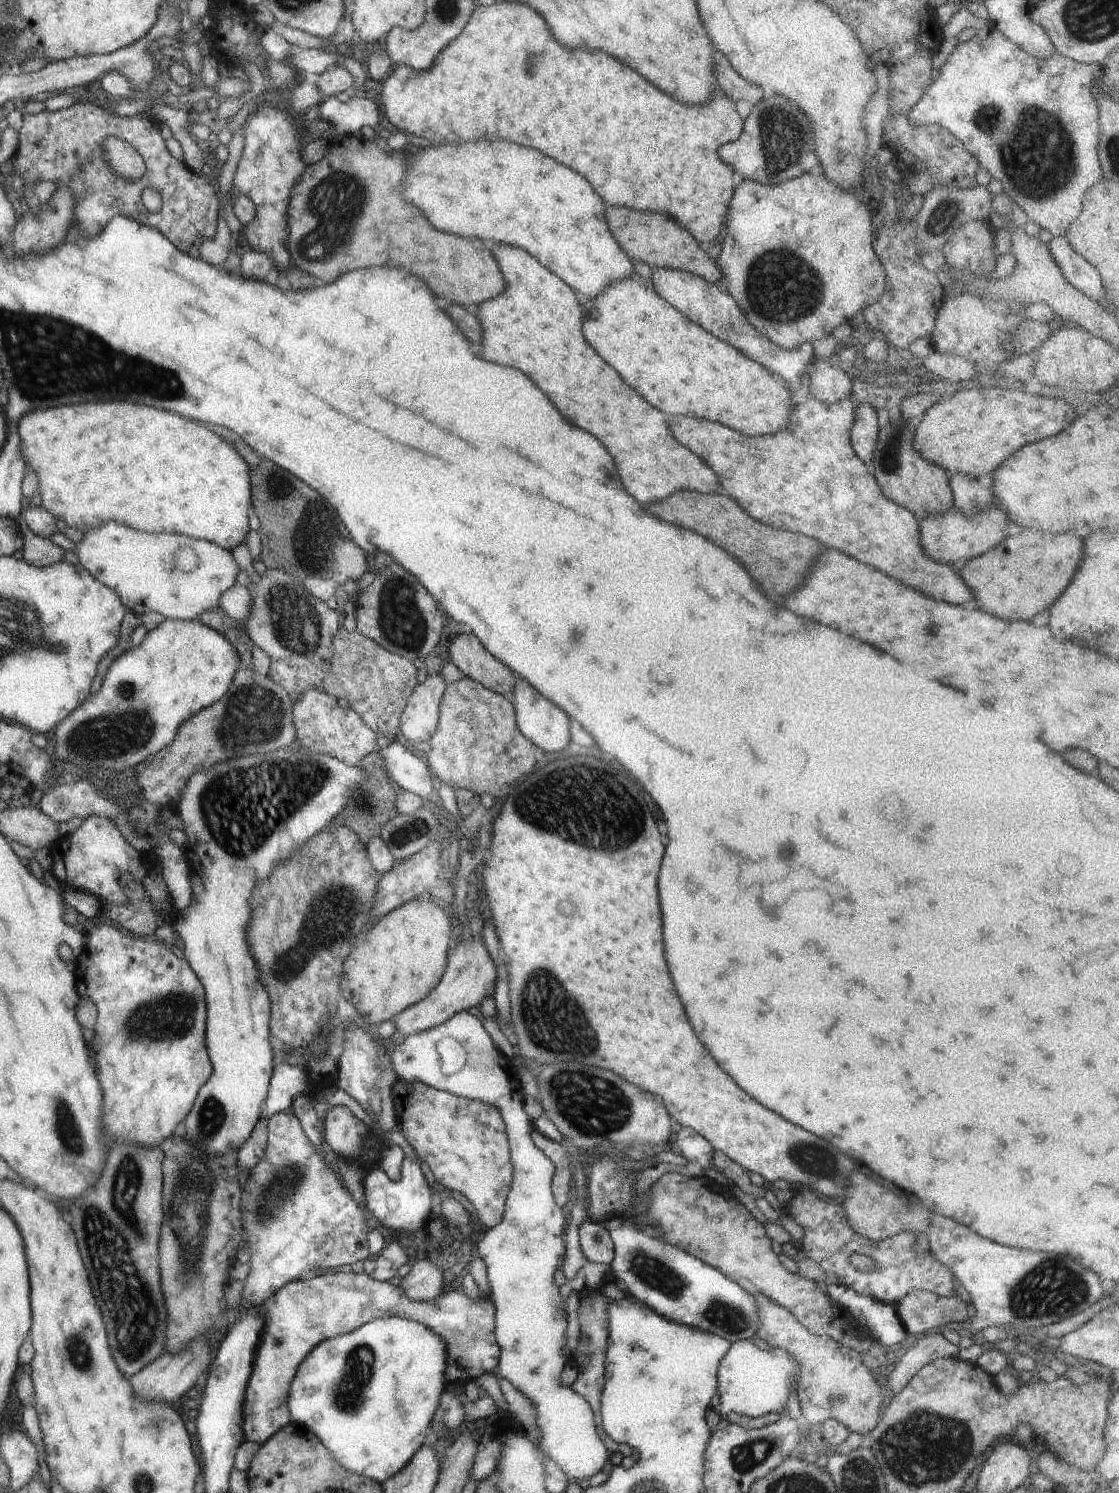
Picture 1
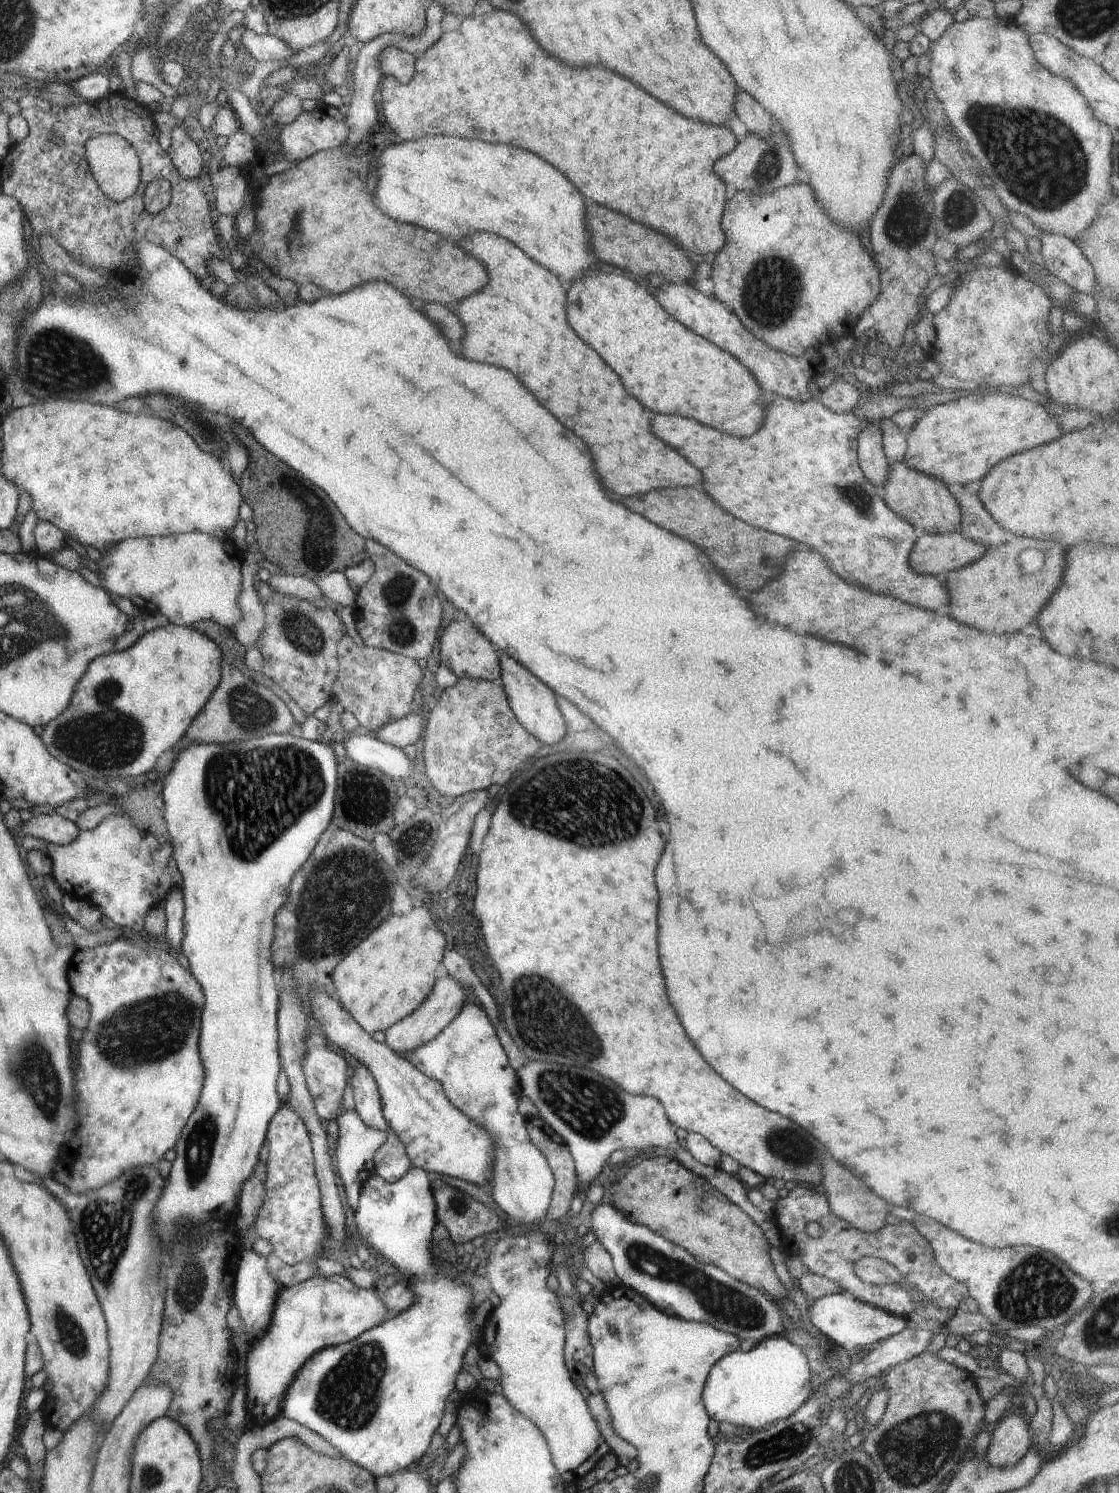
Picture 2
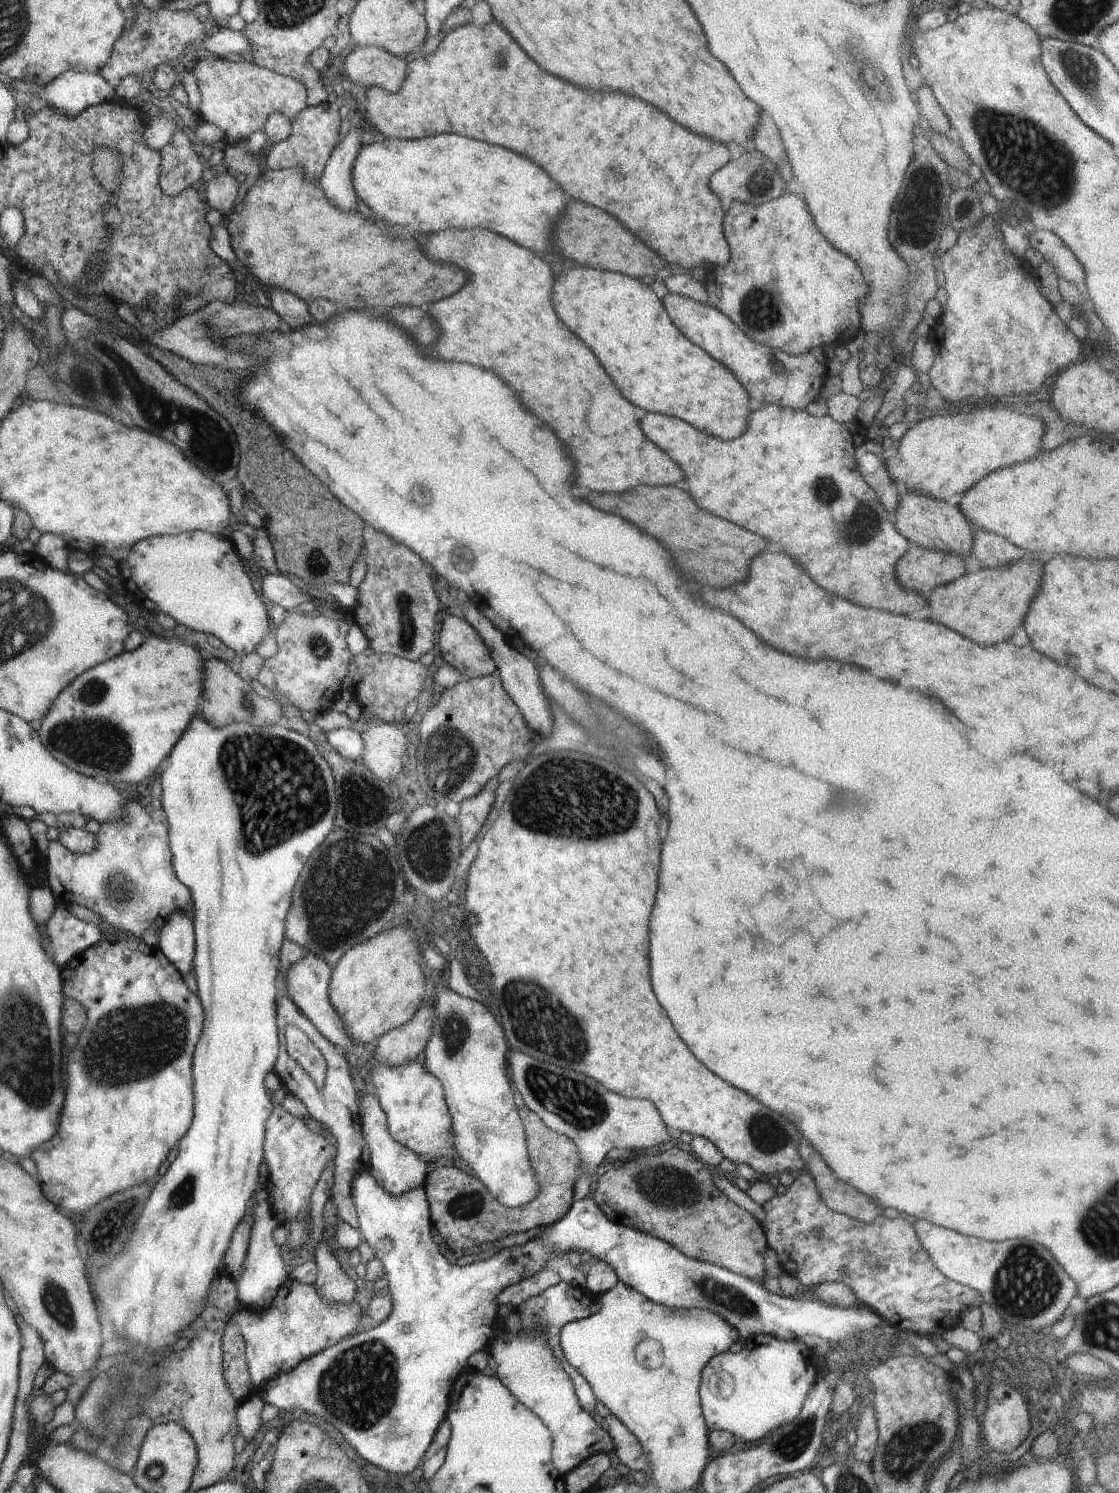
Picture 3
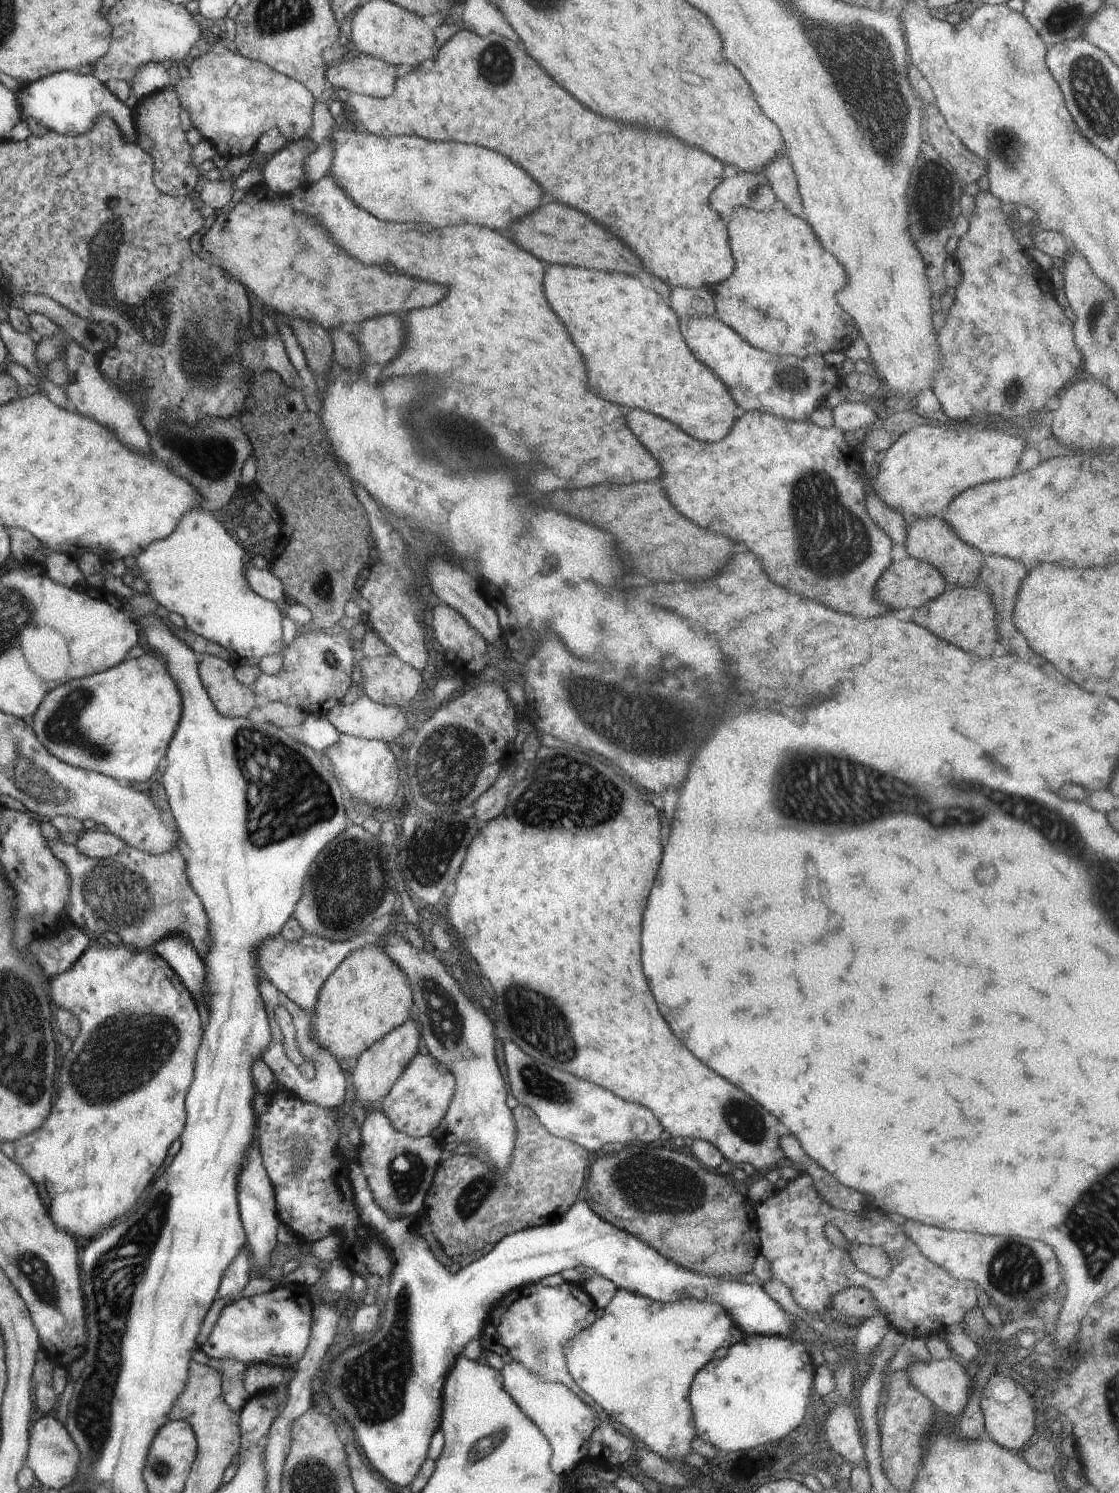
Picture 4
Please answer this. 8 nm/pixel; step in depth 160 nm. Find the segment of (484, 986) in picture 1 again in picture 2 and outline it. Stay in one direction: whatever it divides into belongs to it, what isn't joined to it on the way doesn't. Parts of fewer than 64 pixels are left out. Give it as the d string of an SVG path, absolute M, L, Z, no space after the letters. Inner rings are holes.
M450 975L437 979L425 1001L410 1016L403 1018L400 1022L385 1030L384 1044L398 1055L405 1052L414 1052L424 1043L434 1040L458 1016L464 1006L465 995L464 990L462 990L463 987Z

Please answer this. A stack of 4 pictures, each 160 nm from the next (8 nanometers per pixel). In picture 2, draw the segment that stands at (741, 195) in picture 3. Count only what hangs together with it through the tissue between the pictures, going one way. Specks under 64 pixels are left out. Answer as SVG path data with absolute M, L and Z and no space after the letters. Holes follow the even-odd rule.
M773 128L772 136L762 140L751 133L736 145L732 152L719 158L714 165L714 172L725 184L732 184L738 191L766 196L775 190L793 185L796 182L796 162L792 158L788 138Z

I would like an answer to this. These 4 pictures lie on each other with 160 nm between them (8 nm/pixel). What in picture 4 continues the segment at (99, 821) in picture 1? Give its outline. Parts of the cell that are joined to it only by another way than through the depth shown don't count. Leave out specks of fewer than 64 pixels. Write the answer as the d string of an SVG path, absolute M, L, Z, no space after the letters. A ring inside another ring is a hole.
M60 838L56 840L48 840L48 842L48 846L52 851L52 854L66 867L66 870L71 878L69 888L69 905L66 907L69 920L79 929L86 930L85 934L87 936L91 936L92 934L102 934L102 932L109 930L110 932L115 932L118 934L118 936L120 936L120 940L122 940L123 944L127 947L133 948L134 950L144 951L151 950L158 941L161 941L168 935L183 935L196 949L196 952L199 954L200 958L204 958L207 955L211 945L211 936L209 935L209 930L207 929L209 920L206 911L204 910L203 904L201 903L200 897L196 894L196 891L193 889L193 886L190 884L189 878L187 877L186 856L182 852L182 847L179 847L178 844L170 852L161 855L148 854L147 852L139 851L138 849L135 849L127 844L125 851L121 852L119 855L110 857L106 860L100 860L87 857L85 854L82 854L74 845L66 844L61 841Z

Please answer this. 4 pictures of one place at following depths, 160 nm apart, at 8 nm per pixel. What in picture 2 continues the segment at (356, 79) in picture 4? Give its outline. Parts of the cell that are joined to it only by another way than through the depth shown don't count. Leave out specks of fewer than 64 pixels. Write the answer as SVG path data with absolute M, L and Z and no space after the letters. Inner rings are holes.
M390 46L381 55L379 67L384 76L397 78L398 82L406 84L414 76L415 62L416 56L398 46Z

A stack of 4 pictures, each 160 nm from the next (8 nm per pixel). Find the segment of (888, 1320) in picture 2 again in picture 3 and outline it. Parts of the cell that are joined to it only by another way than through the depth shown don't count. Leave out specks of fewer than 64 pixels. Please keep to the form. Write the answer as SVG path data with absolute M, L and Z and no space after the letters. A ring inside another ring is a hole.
M359 1172L354 1173L351 1180L351 1199L354 1203L355 1209L359 1213L360 1228L355 1229L348 1223L340 1222L335 1228L334 1238L336 1238L336 1242L338 1242L338 1246L340 1246L340 1248L344 1248L344 1250L348 1251L356 1250L359 1242L364 1240L364 1242L372 1248L375 1258L379 1258L382 1261L382 1264L384 1265L385 1278L388 1279L390 1290L389 1295L393 1301L390 1316L373 1329L368 1329L363 1333L356 1332L356 1334L337 1342L336 1346L329 1346L320 1352L320 1354L315 1354L314 1356L308 1357L306 1360L299 1362L292 1370L280 1373L274 1378L271 1378L271 1380L268 1379L259 1388L258 1396L260 1396L265 1403L267 1402L268 1404L272 1404L272 1406L276 1406L278 1410L286 1410L286 1412L291 1411L292 1413L294 1408L301 1408L304 1412L306 1412L306 1414L310 1414L310 1416L317 1416L318 1418L322 1418L322 1420L326 1420L328 1424L332 1424L332 1426L334 1426L334 1428L336 1428L336 1430L344 1436L344 1438L350 1443L350 1446L352 1446L352 1448L354 1448L354 1450L356 1450L356 1452L358 1452L358 1454L366 1460L366 1462L374 1464L374 1466L378 1466L378 1468L382 1468L382 1470L386 1470L386 1472L390 1472L390 1474L402 1474L402 1476L406 1476L406 1474L410 1474L413 1470L416 1470L416 1466L420 1464L420 1460L422 1460L424 1452L426 1452L426 1450L428 1450L428 1446L432 1444L436 1431L440 1428L440 1425L444 1421L449 1420L447 1410L449 1407L449 1396L454 1381L463 1370L468 1368L467 1360L470 1358L470 1355L478 1351L486 1351L486 1348L492 1344L492 1340L494 1340L497 1336L496 1328L498 1328L498 1324L500 1324L500 1316L498 1316L498 1308L500 1305L497 1301L498 1294L500 1294L500 1292L502 1292L505 1288L508 1288L508 1286L518 1284L520 1280L530 1278L530 1276L538 1274L538 1272L544 1270L544 1268L548 1268L547 1262L561 1253L568 1254L569 1252L576 1251L581 1255L584 1252L589 1252L593 1260L604 1261L607 1265L610 1265L612 1270L616 1273L617 1279L620 1283L629 1286L637 1293L643 1294L649 1301L655 1302L656 1304L668 1306L668 1308L673 1309L710 1310L710 1312L721 1316L728 1324L730 1324L730 1326L733 1326L739 1332L740 1339L743 1342L749 1340L753 1335L772 1335L785 1341L791 1341L800 1338L800 1336L804 1336L804 1334L815 1334L816 1336L820 1336L820 1338L824 1338L824 1340L828 1340L836 1347L838 1341L846 1338L846 1336L858 1336L860 1332L864 1332L864 1330L873 1330L872 1328L877 1328L879 1324L884 1321L872 1309L862 1303L858 1303L852 1307L842 1308L825 1303L824 1301L818 1302L818 1300L816 1300L816 1302L814 1302L814 1300L805 1299L801 1295L795 1297L783 1297L778 1293L773 1294L771 1291L768 1291L765 1287L763 1287L759 1280L752 1280L746 1278L745 1276L737 1275L725 1268L711 1265L710 1263L705 1263L704 1261L700 1262L694 1260L693 1258L684 1256L684 1254L682 1254L678 1249L659 1238L641 1233L639 1230L618 1224L617 1222L612 1222L612 1220L610 1220L602 1212L602 1210L598 1208L598 1205L590 1198L590 1196L573 1201L570 1210L566 1213L564 1218L561 1218L558 1222L550 1225L537 1236L527 1240L525 1244L513 1247L501 1246L500 1252L490 1254L490 1256L486 1256L485 1259L474 1261L465 1266L452 1265L448 1263L448 1260L438 1250L438 1245L434 1243L434 1240L430 1235L430 1230L432 1230L434 1224L431 1221L431 1210L429 1209L429 1202L427 1201L427 1196L423 1188L417 1188L401 1194L398 1197L393 1197L390 1196L375 1181L375 1178L369 1172Z

